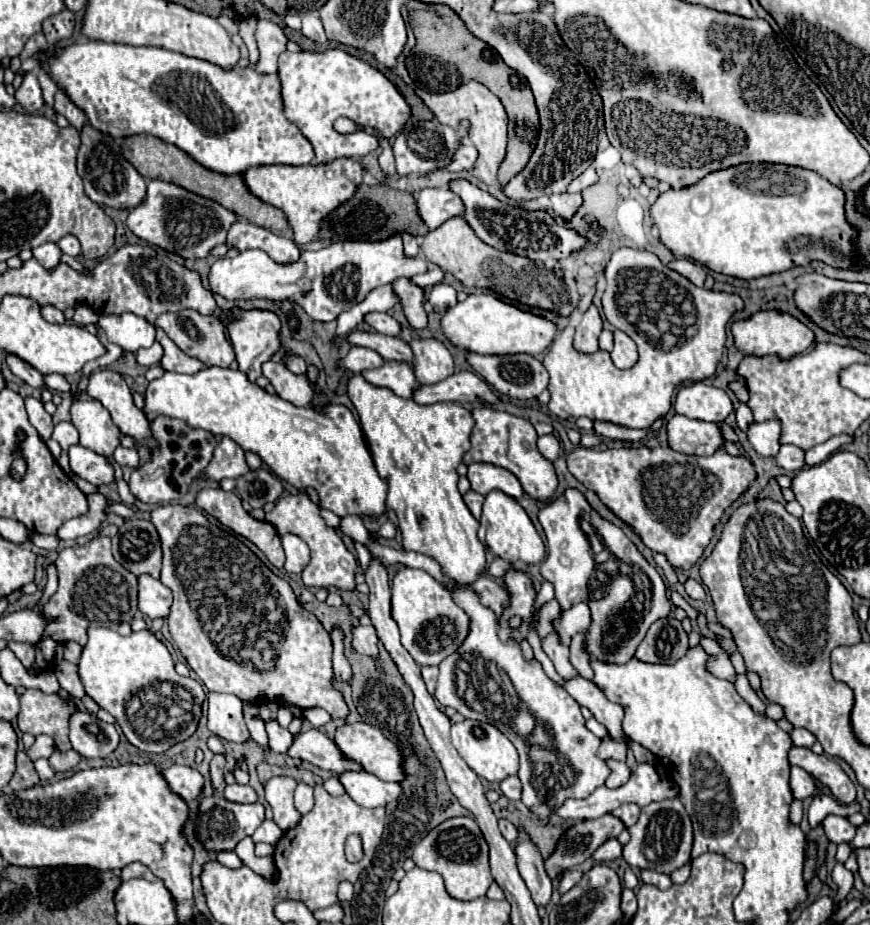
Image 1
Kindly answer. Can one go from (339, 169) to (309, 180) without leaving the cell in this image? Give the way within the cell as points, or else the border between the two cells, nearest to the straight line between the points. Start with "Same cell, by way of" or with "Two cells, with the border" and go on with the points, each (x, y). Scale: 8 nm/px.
Same cell, by way of (333, 182), (321, 179)

